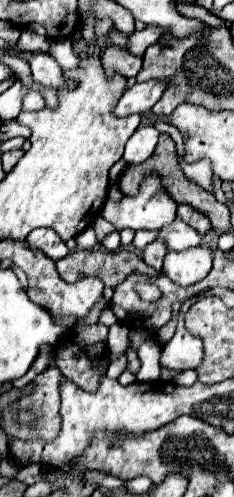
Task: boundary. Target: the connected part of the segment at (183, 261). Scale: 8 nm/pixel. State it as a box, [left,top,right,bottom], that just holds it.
[163,246,211,286]

